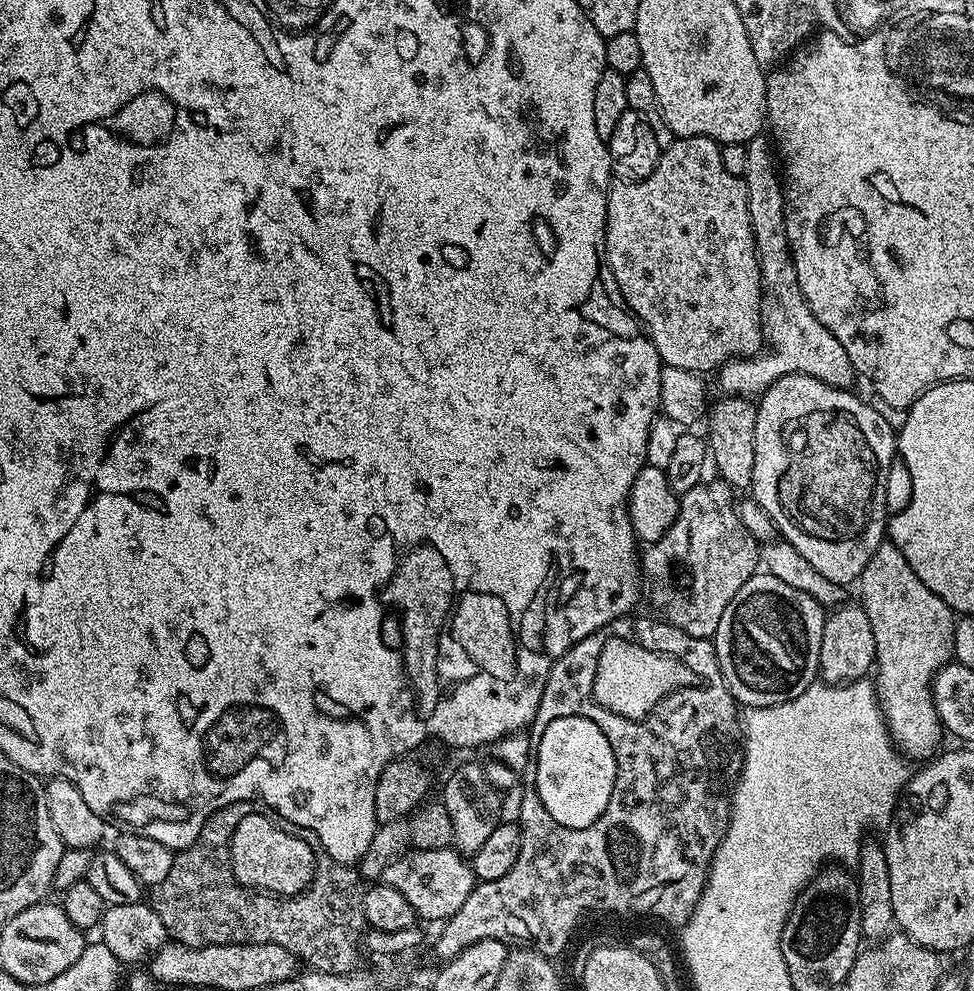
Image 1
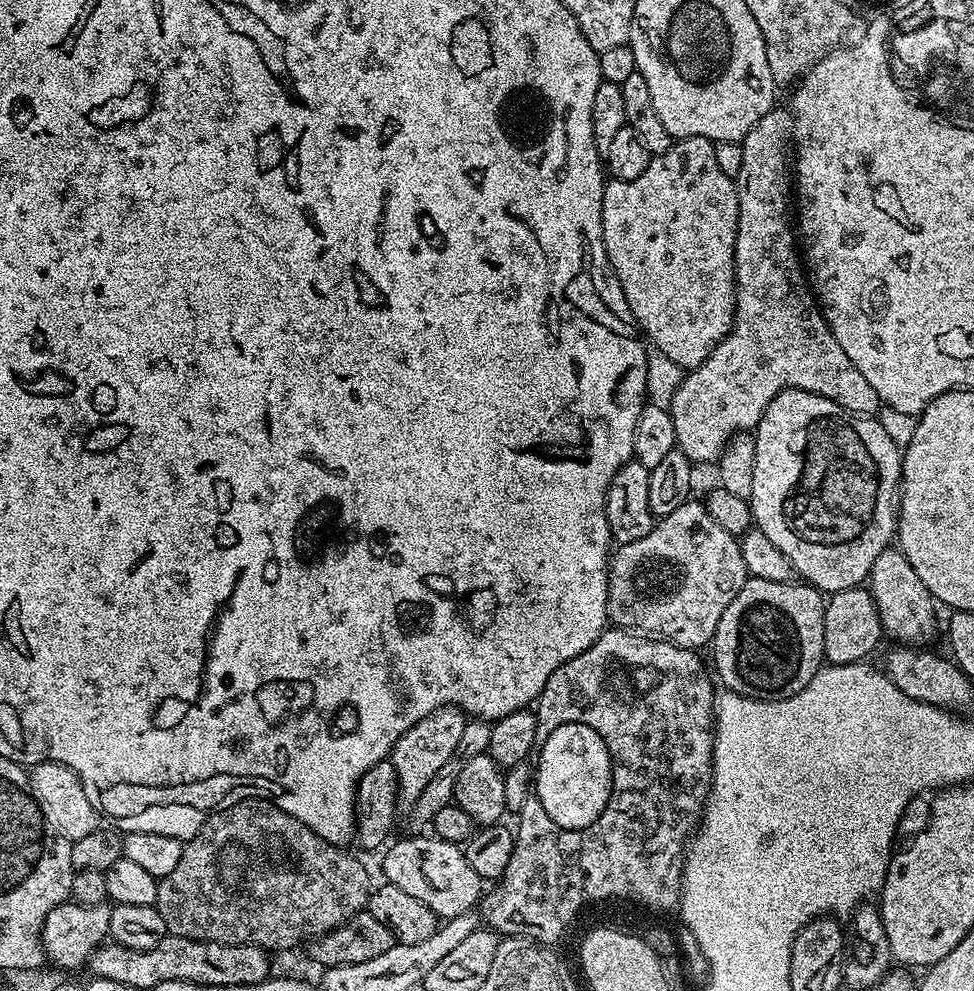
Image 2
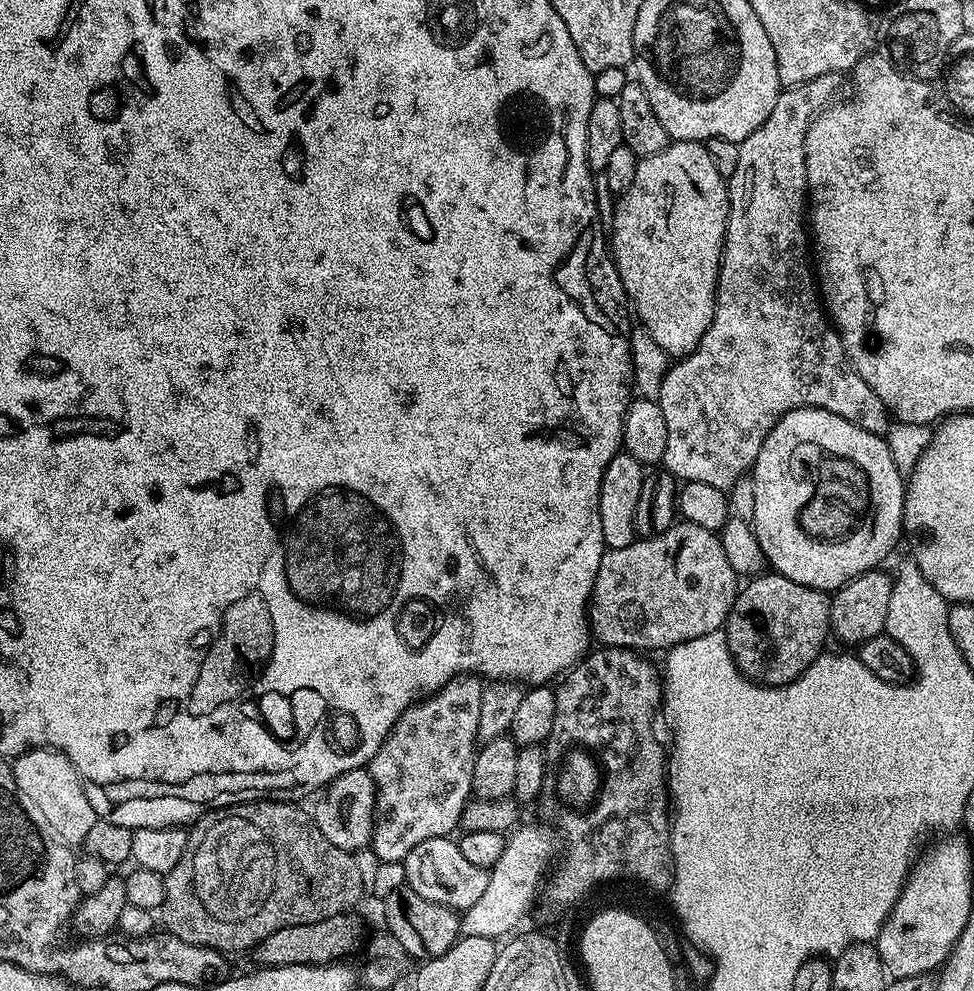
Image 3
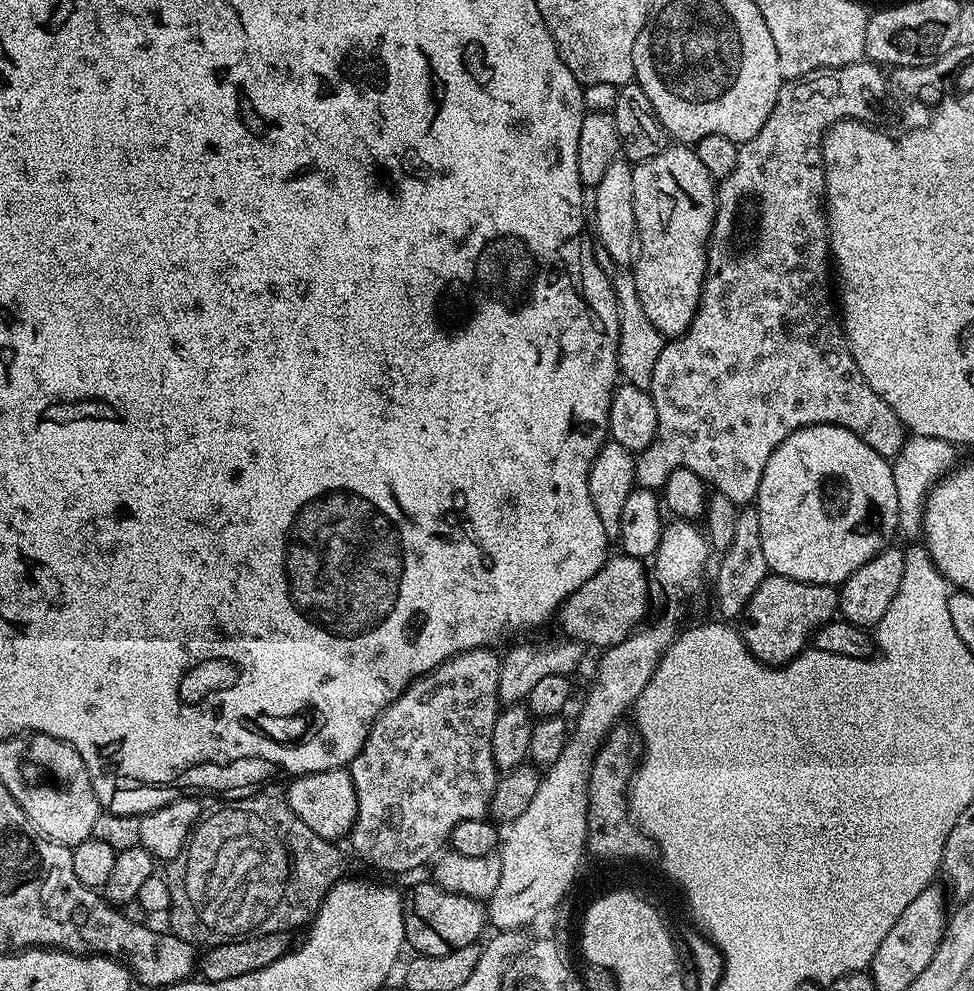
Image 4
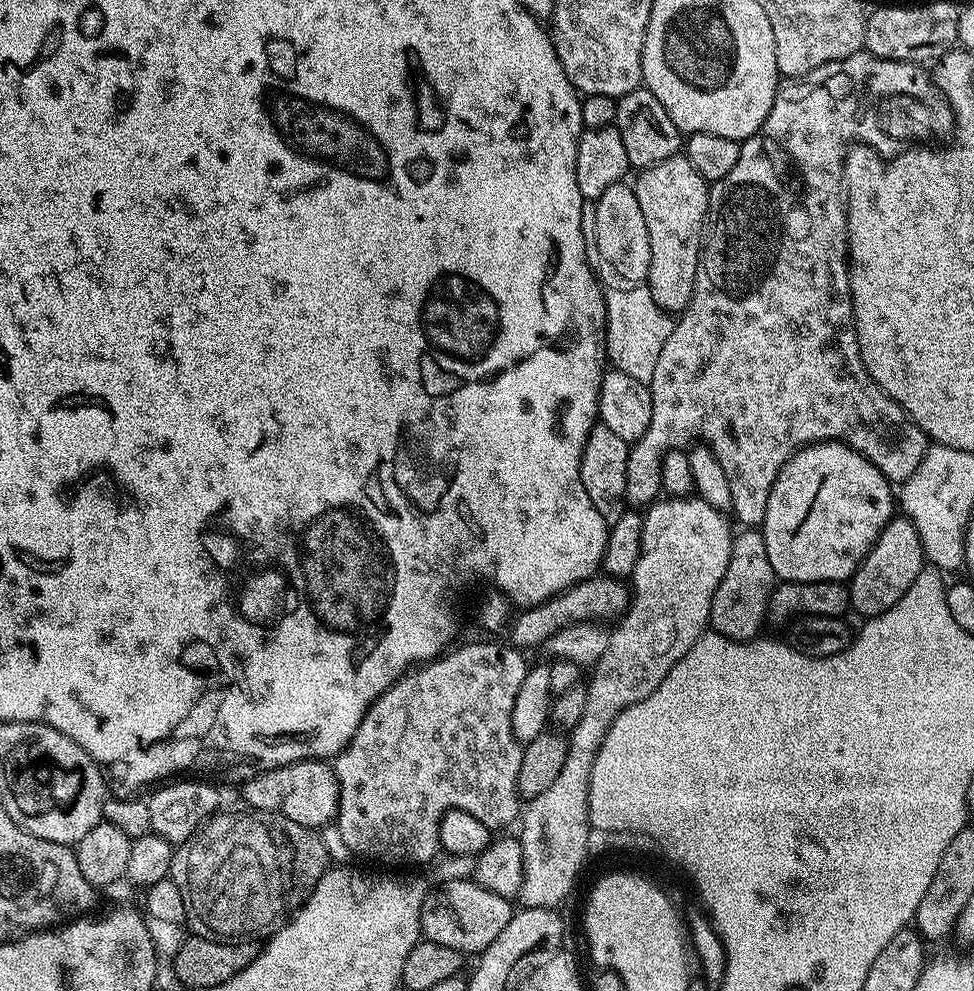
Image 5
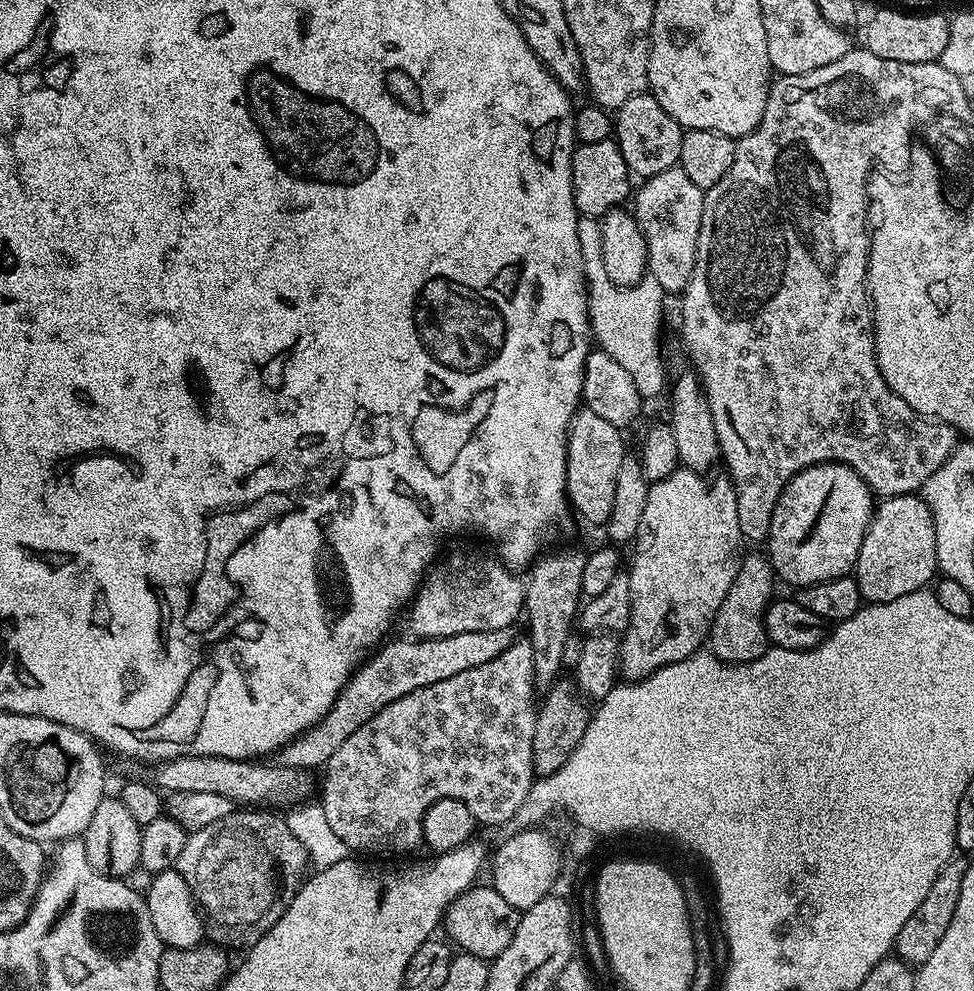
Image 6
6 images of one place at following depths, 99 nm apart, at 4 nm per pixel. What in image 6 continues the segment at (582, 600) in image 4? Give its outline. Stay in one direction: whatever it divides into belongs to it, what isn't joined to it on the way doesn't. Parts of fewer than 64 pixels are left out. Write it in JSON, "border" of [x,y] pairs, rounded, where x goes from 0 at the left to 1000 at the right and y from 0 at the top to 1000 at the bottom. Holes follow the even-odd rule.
{"border":[[[529,633],[483,636],[478,640],[466,642],[418,644],[419,646],[407,646],[403,650],[395,649],[362,679],[340,716],[323,733],[314,736],[309,743],[282,760],[282,770],[289,775],[332,776],[343,757],[347,757],[347,753],[351,753],[351,749],[355,749],[355,745],[359,745],[359,741],[363,741],[368,733],[400,712],[400,708],[409,708],[409,704],[417,704],[417,700],[425,700],[425,696],[433,696],[433,692],[458,688],[458,684],[466,684],[466,680],[474,680],[474,676],[499,672],[499,668],[511,664],[511,660],[515,660],[528,649],[531,645],[530,637]]]}

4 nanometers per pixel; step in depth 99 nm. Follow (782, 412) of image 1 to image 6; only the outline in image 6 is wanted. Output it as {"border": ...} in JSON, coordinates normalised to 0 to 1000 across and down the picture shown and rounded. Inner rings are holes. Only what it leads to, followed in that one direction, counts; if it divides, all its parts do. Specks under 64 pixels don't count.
{"border":[[[837,468],[831,472],[824,472],[822,476],[813,485],[811,485],[803,494],[799,507],[795,511],[795,523],[791,523],[791,535],[786,546],[786,560],[793,567],[793,576],[798,582],[801,581],[809,589],[824,591],[826,589],[843,589],[849,585],[855,585],[861,581],[870,581],[878,574],[881,555],[885,551],[885,543],[891,538],[891,528],[895,526],[897,516],[897,497],[892,492],[891,487],[882,480],[873,470],[868,468]]]}

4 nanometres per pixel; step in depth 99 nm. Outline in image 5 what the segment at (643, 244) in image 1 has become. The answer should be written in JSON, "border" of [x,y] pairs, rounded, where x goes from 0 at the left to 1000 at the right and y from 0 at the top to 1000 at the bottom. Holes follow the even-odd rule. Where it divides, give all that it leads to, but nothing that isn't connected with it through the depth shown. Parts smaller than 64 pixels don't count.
{"border":[[[695,155],[672,165],[670,170],[662,170],[651,183],[651,191],[655,206],[659,210],[667,242],[667,268],[663,290],[671,301],[676,310],[687,317],[697,317],[706,310],[708,301],[713,297],[715,284],[715,269],[719,263],[719,248],[723,241],[723,228],[727,221],[727,192],[728,183],[722,182],[708,168],[706,158]]]}

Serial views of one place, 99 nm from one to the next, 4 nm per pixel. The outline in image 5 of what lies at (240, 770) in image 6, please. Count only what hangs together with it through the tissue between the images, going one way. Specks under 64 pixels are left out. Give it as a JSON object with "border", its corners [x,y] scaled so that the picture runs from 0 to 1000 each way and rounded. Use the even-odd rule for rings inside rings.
{"border":[[[307,767],[289,775],[273,775],[259,782],[263,783],[257,784],[251,791],[249,810],[254,814],[264,815],[270,819],[289,819],[294,825],[298,825],[298,829],[306,829],[321,838],[332,837],[344,828],[349,817],[349,794],[344,774],[340,770],[331,767]]]}

